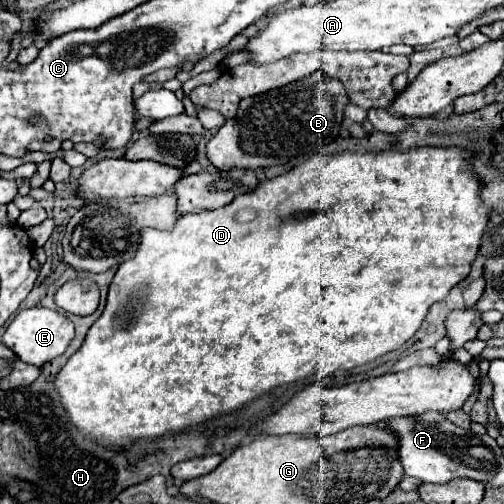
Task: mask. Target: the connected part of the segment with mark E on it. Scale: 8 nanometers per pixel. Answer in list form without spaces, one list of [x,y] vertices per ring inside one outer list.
[[[35,306],[35,308],[27,308],[27,310],[21,310],[13,320],[11,324],[7,326],[7,332],[3,334],[3,342],[27,364],[33,364],[33,366],[43,366],[45,362],[61,356],[69,342],[73,340],[75,336],[75,326],[73,322],[57,312],[57,310],[49,310],[49,308],[43,308],[43,306]]]

